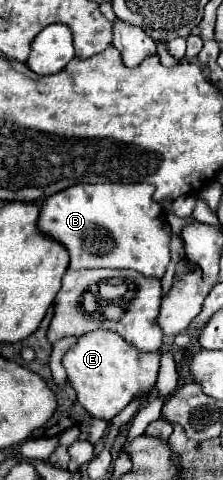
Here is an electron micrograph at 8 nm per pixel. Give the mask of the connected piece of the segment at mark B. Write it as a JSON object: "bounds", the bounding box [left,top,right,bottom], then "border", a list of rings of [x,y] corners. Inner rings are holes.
{"bounds":[38,183,170,279],"border":[[[78,183],[42,201],[42,209],[38,215],[38,231],[42,231],[46,237],[50,235],[54,241],[66,247],[70,255],[70,269],[134,269],[146,277],[156,275],[158,279],[162,279],[166,265],[170,263],[170,225],[164,217],[162,207],[152,199],[152,191],[154,187],[150,187],[150,183]]]}

